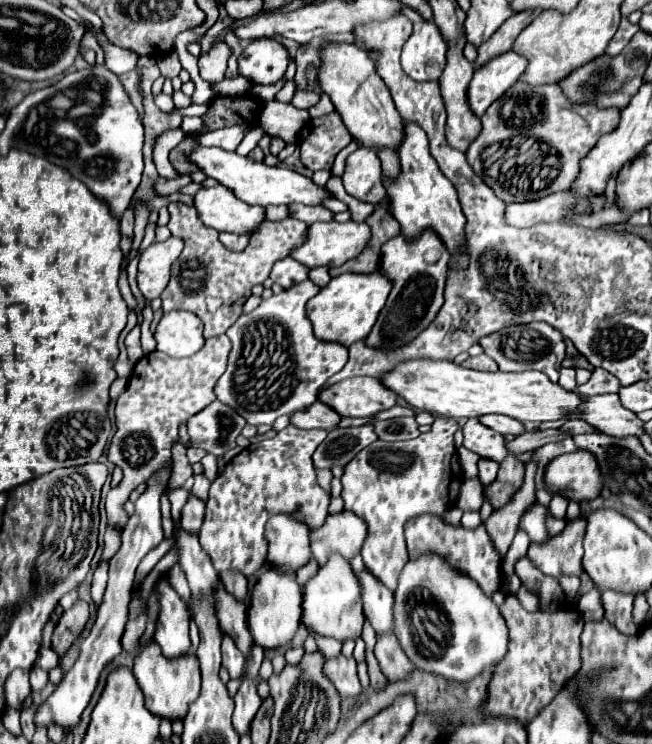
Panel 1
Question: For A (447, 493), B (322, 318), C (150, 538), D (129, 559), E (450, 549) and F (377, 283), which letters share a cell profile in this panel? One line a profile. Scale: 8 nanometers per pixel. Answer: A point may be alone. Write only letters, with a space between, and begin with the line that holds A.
A
B F
C D
E

